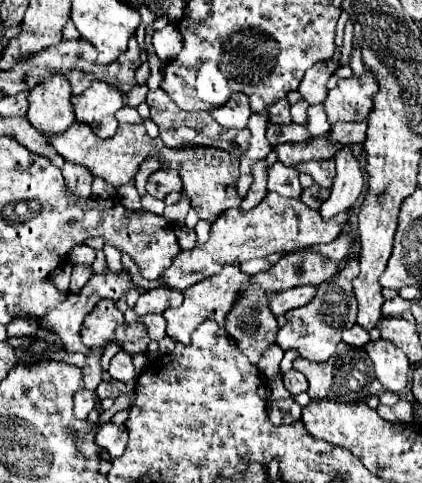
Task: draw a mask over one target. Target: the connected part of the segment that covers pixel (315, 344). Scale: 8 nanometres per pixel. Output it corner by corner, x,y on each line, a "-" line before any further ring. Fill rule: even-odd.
348,257
344,269
336,273
332,281
324,281
318,285
316,299
300,309
292,309
286,313
288,323
280,327
276,343
286,351
286,349
298,349
300,355
308,361
328,361
330,355
334,355
336,345
342,341
340,335
344,327
352,327
356,323
356,297
352,297
352,279
358,273
358,261
356,257

